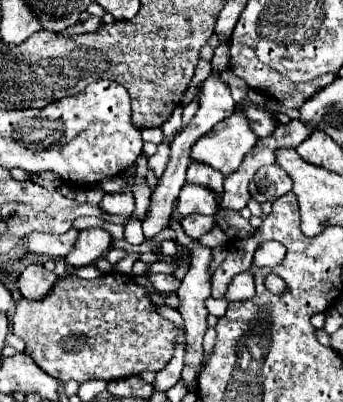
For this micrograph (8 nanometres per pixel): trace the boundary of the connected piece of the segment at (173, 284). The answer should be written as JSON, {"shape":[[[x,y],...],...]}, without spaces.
{"shape":[[[150,275],[150,281],[158,291],[176,291],[180,287],[180,281],[176,277],[168,275]]]}

